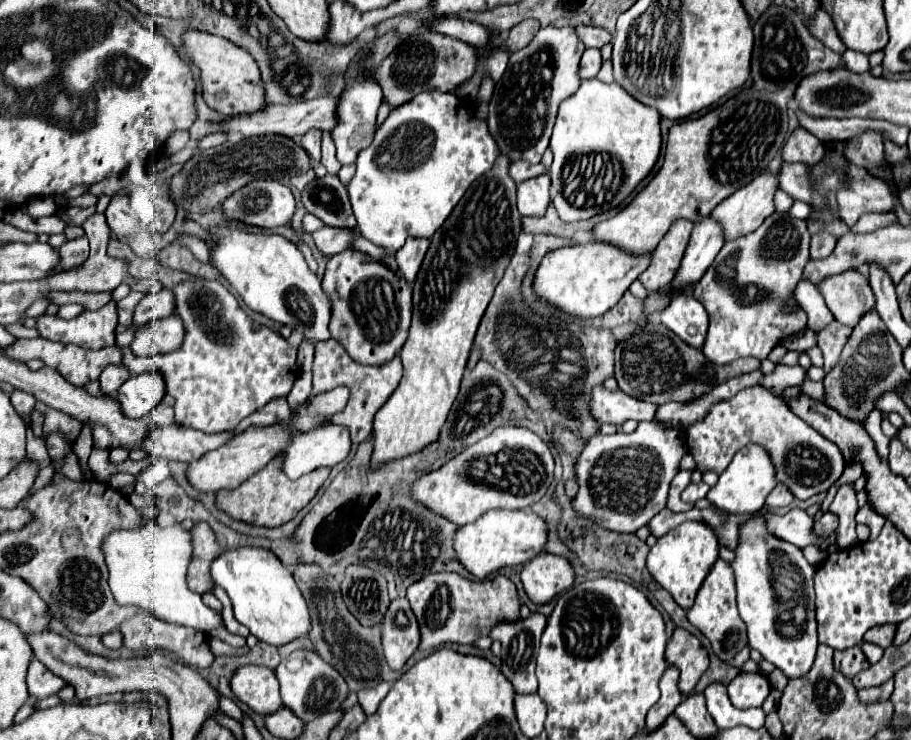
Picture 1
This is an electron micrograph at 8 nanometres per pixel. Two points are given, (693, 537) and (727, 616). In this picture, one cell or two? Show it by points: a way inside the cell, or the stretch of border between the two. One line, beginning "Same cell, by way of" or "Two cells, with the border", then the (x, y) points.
Two cells, with the border (687, 610), (694, 605), (699, 589), (709, 576), (713, 565), (720, 558)

